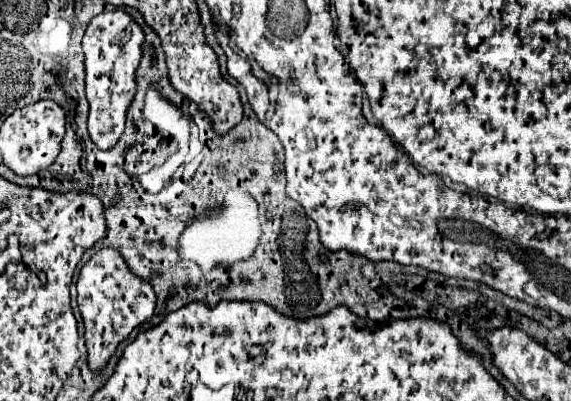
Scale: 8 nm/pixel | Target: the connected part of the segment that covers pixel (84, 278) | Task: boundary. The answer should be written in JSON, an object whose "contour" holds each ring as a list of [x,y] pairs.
{"contour":[[[103,247],[99,255],[95,253],[81,269],[77,281],[77,307],[81,311],[85,323],[85,339],[87,339],[87,361],[93,371],[101,371],[109,357],[115,353],[117,345],[129,337],[129,333],[147,321],[155,311],[155,293],[153,287],[137,277],[123,255],[117,249]]]}

